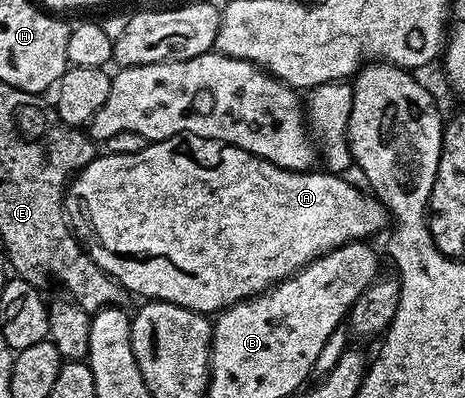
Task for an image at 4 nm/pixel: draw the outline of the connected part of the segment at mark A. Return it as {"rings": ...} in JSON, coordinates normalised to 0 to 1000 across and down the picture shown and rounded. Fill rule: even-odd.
{"rings":[[[400,334],[361,344],[348,354],[314,359],[308,379],[290,379],[290,389],[247,389],[219,382],[185,410],[174,432],[151,452],[140,490],[140,523],[146,543],[159,558],[166,553],[174,563],[170,603],[196,653],[280,739],[297,736],[303,751],[357,756],[376,761],[385,771],[402,771],[422,786],[465,791],[477,776],[492,776],[497,769],[527,756],[533,746],[548,746],[574,726],[585,726],[589,716],[598,716],[602,706],[615,706],[632,686],[641,686],[654,666],[667,666],[677,648],[710,636],[714,626],[744,616],[748,606],[785,606],[800,585],[830,573],[832,528],[809,495],[787,482],[783,472],[766,475],[755,457],[742,455],[751,450],[740,442],[705,430],[682,432],[637,435],[581,405],[570,405],[563,394],[540,389],[514,369],[488,364],[480,354]]]}

